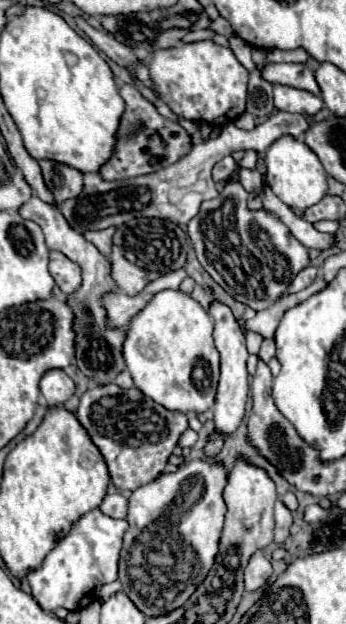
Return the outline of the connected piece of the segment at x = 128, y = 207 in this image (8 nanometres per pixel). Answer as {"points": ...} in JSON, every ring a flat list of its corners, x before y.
{"points":[[285,111,271,115,265,123,257,125,253,131,243,131,229,123,223,127,223,133,217,139,193,143,191,151,185,157,181,157,177,163,133,179,121,179,121,181,99,179,99,183,85,185,83,193,77,199,65,201,65,205,59,205,59,209,65,215,65,219,81,233,91,229,107,229,111,225,117,227,137,217,157,217,157,219,173,221,177,225,189,223,197,215,197,201,201,205,201,201,213,199,219,193,217,187,213,187,213,179,211,179,211,169,217,161,221,161,225,155,231,155,233,151,239,151,239,149,243,151,253,149,257,153,263,153,279,137,291,135,295,139,301,139,307,129,309,129,309,121,305,115,293,115]]}

